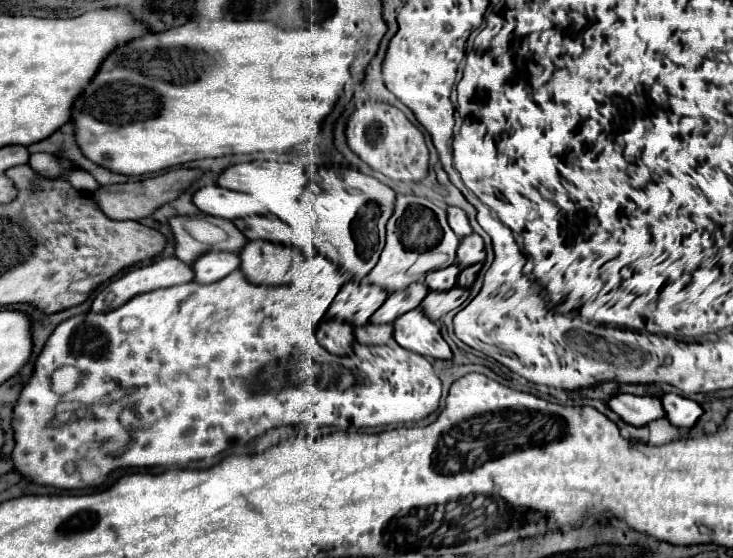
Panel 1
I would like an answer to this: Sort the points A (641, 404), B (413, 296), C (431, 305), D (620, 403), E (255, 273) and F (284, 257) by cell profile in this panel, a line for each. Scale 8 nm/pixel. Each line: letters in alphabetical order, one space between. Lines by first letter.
A D
B
C
E F

